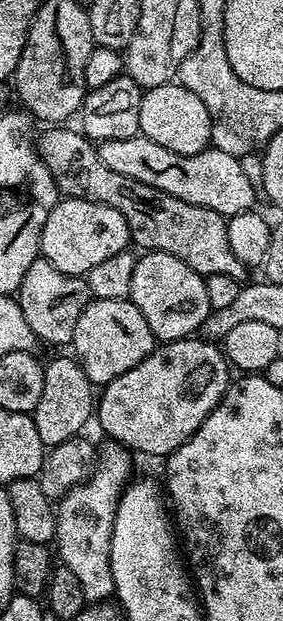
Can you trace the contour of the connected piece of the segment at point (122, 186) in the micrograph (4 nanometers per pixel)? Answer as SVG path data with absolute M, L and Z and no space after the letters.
M67 128L44 129L47 131L37 138L39 155L43 157L63 198L100 202L109 208L117 208L117 212L125 216L131 242L139 245L140 251L169 252L169 256L185 260L189 268L204 276L224 274L246 279L248 267L243 266L241 260L233 256L233 248L229 248L227 219L223 215L185 200L177 200L177 196L169 196L169 192L161 192L149 184L141 184L141 180L129 180L129 176L120 176L113 172L113 168L105 168L96 143L78 129L63 129Z

